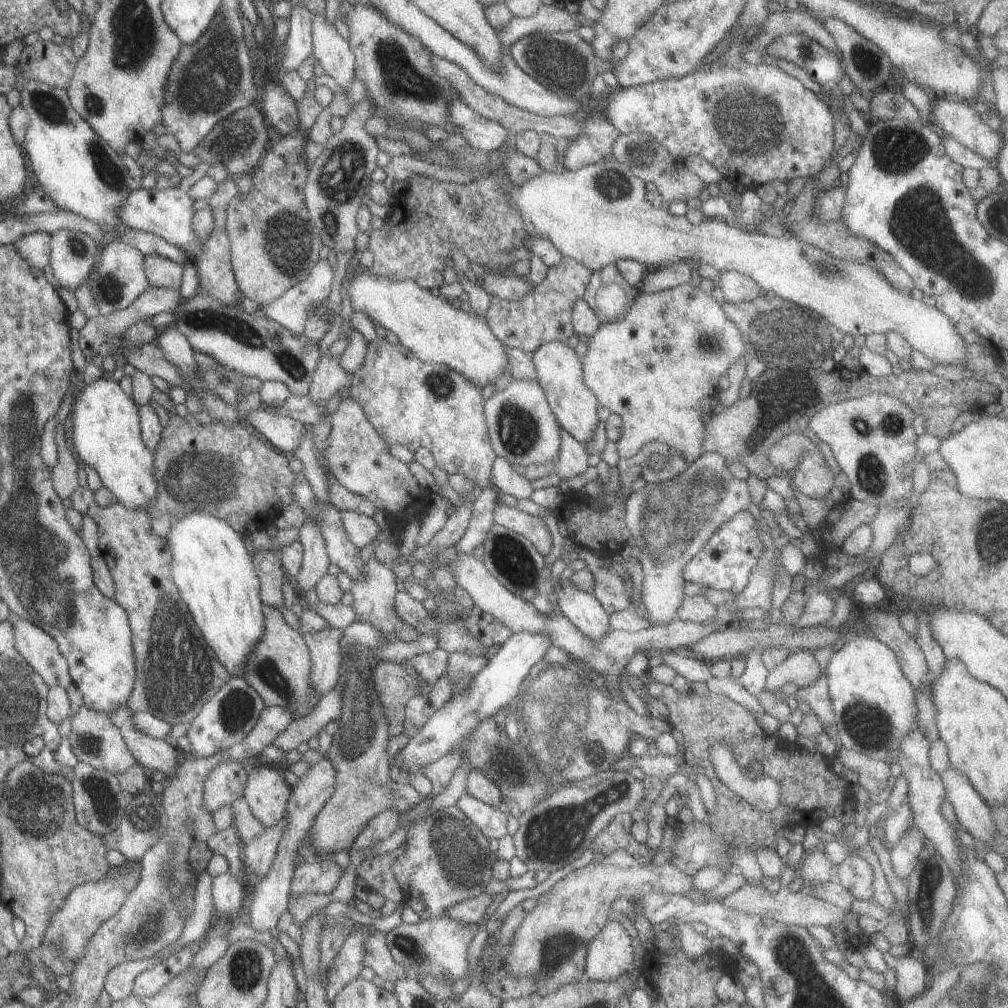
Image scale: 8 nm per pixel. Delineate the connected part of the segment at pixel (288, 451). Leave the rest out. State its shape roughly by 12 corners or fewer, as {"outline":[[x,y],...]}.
{"outline":[[255,410],[247,422],[291,458],[307,432],[293,418]]}

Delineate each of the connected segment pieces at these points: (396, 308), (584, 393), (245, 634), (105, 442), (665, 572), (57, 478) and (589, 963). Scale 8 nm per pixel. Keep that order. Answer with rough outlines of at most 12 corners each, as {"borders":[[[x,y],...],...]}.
{"borders":[[[359,264],[353,314],[481,388],[507,370],[483,316]],[[567,344],[531,352],[535,382],[561,430],[591,438],[599,404]],[[195,510],[169,576],[227,676],[263,634],[243,534]],[[113,378],[75,388],[75,454],[127,508],[157,494],[139,406]],[[721,454],[627,496],[649,626],[675,618],[683,568],[747,510]],[[63,422],[55,428],[55,494],[65,500],[77,488],[77,464],[63,444]],[[613,918],[587,944],[583,980],[633,970],[631,936]]]}

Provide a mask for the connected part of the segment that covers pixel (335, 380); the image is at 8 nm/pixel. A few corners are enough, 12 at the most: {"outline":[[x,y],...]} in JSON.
{"outline":[[323,354],[313,372],[307,398],[323,406],[349,374],[339,356]]}

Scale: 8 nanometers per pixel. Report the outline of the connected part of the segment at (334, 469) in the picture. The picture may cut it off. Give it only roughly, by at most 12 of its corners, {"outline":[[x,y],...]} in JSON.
{"outline":[[341,398],[329,418],[325,462],[333,482],[389,520],[421,488]]}

